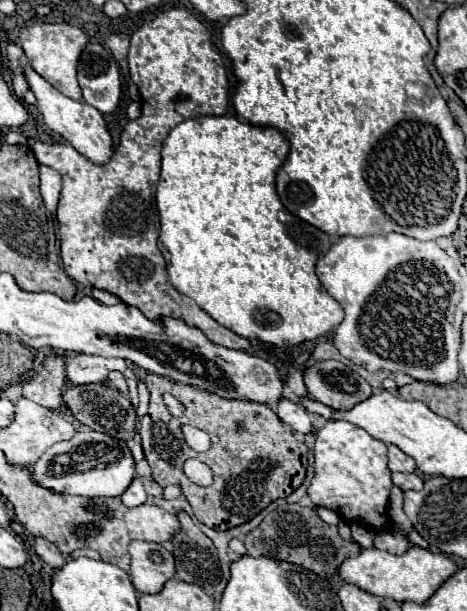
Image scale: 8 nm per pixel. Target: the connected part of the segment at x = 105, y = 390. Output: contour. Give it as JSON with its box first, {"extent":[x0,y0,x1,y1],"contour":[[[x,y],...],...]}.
{"extent":[61,384,135,440],"contour":[[[81,384],[67,388],[61,398],[69,408],[71,416],[81,424],[97,432],[107,432],[109,436],[115,436],[119,440],[131,440],[135,436],[135,408],[131,406],[129,398],[123,396],[117,388],[109,384]]]}

